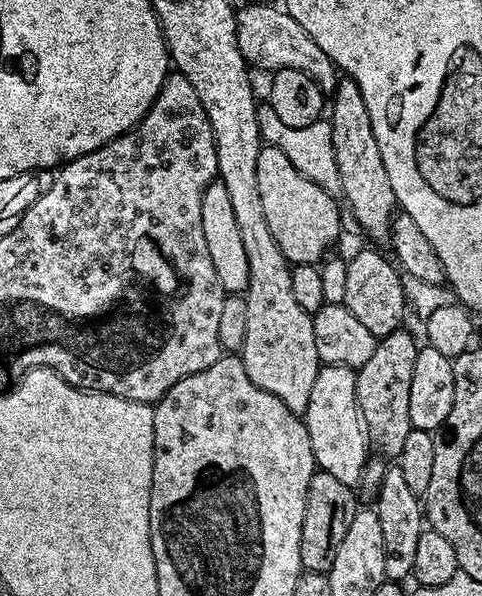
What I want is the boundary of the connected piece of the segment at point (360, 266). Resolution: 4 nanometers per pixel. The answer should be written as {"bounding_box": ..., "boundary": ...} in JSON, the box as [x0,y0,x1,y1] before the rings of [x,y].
{"bounding_box":[344,249,408,338],"boundary":[[[362,249],[354,258],[346,261],[347,283],[344,286],[344,304],[368,331],[376,338],[392,335],[392,331],[403,328],[408,306],[404,287],[403,274],[396,268],[389,256],[381,257],[374,249]]]}

